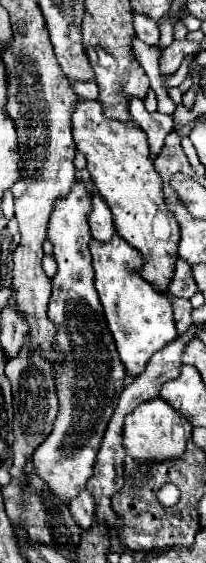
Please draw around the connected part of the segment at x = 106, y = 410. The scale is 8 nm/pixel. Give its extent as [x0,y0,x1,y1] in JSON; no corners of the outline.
[33,179,125,505]

